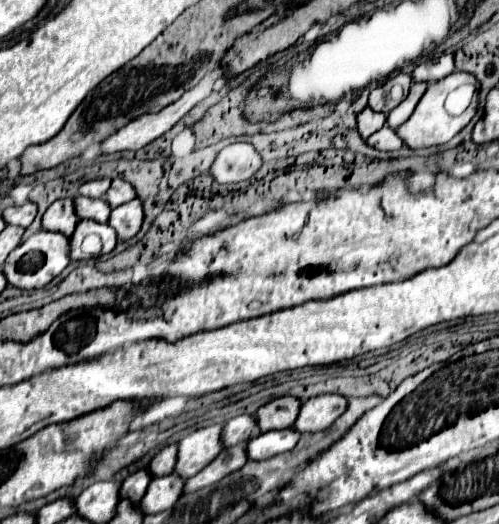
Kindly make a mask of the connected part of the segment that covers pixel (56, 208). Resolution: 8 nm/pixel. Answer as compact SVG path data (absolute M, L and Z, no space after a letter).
M65 198L65 200L55 200L47 212L41 218L41 228L43 230L51 230L51 232L61 232L67 238L73 234L75 224L77 224L77 214L73 208L73 198Z

